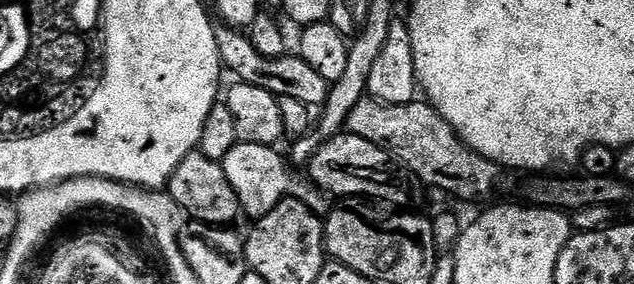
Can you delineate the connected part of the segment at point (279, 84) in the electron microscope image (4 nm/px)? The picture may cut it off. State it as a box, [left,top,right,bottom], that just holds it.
[214,26,329,108]

